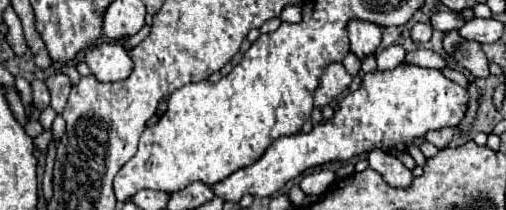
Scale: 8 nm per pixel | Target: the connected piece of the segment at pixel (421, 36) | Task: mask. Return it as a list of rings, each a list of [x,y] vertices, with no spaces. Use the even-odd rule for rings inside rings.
[[[415,23],[415,27],[411,29],[411,39],[415,43],[427,43],[431,39],[431,35],[433,35],[433,29],[427,23]]]

